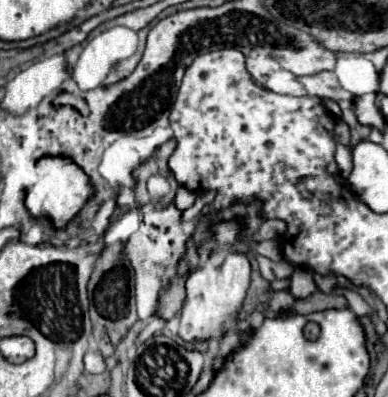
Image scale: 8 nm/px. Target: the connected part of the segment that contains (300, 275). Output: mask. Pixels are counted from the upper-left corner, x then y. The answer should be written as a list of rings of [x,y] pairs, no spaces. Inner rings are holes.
[[[295,268],[295,274],[291,276],[289,292],[293,296],[311,296],[311,294],[315,294],[317,286],[313,282],[313,272],[303,270],[303,268]]]

